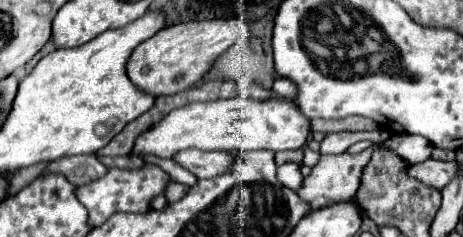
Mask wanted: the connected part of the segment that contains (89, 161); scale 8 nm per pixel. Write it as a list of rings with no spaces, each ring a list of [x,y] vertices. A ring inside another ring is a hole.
[[[70,156],[70,160],[56,160],[46,172],[62,172],[72,184],[82,186],[96,178],[102,178],[108,168],[96,156]]]

